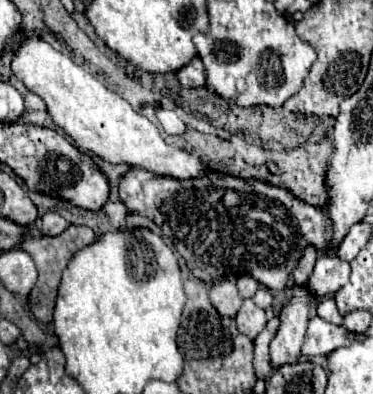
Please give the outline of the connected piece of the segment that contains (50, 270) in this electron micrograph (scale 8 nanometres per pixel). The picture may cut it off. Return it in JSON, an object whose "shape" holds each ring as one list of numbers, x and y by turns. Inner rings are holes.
{"shape":[[69,226,63,234,59,236,47,236,47,238,29,238,29,240,23,240,19,244,21,250,25,250,27,254,31,254,31,258,35,260,37,264,37,270,39,270,39,278,37,278,37,284,35,288,31,290,29,294,29,306,33,310,33,314,41,320,41,322,51,322,53,320,53,308,55,308,55,298,57,298,57,288,59,288,59,282,61,282,61,274,65,270,65,266,71,262,71,258,77,254,77,250,93,244,97,240,95,232,87,226]]}

